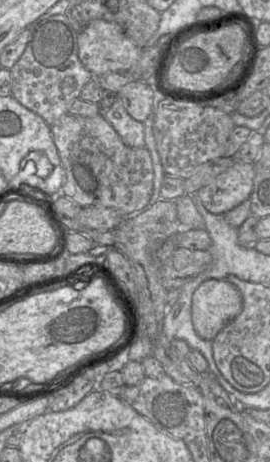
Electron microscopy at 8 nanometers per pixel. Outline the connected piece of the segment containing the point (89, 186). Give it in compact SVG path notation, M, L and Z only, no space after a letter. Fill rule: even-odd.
M103 112L94 117L65 114L50 127L65 171L65 181L61 187L62 195L81 207L104 206L117 209L124 218L147 208L152 195L154 173L150 152L145 147L132 148L124 144L112 125L104 118Z

